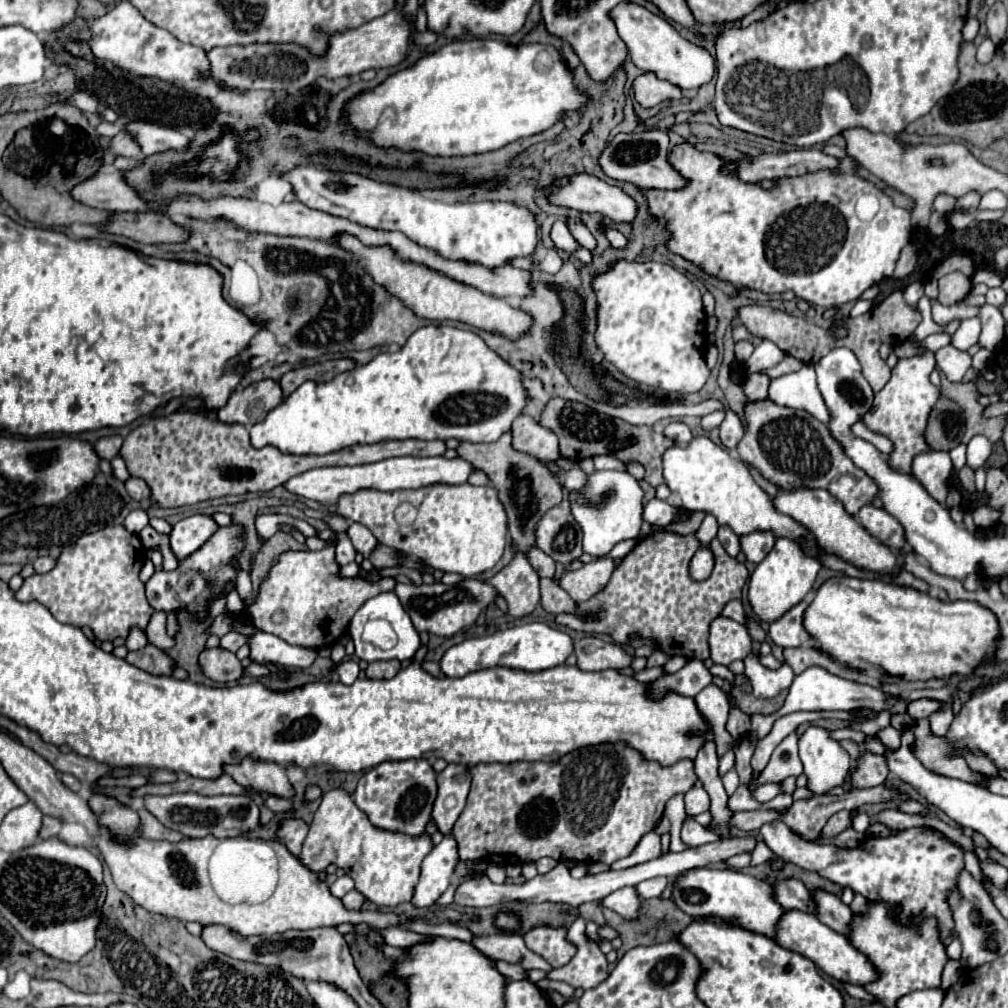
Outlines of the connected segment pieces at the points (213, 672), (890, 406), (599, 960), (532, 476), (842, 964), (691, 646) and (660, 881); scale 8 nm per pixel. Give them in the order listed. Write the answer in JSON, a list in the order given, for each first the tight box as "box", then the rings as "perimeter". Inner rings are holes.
[{"box":[200,647,242,683],"perimeter":[[[222,647],[206,649],[200,653],[200,669],[216,683],[238,681],[242,677],[242,665],[238,657]]]},{"box":[864,347,940,473],"perimeter":[[[922,347],[914,357],[900,359],[898,365],[892,369],[892,379],[880,393],[876,393],[872,411],[864,415],[864,423],[868,425],[868,429],[894,441],[896,447],[890,455],[890,465],[902,473],[910,473],[910,463],[918,453],[930,451],[924,441],[924,429],[934,401],[938,401],[940,397],[940,389],[930,383],[930,373],[934,371],[934,367],[934,353],[926,347]]]},{"box":[548,917,608,989],"perimeter":[[[578,917],[578,921],[574,921],[568,927],[566,939],[576,947],[576,955],[570,959],[568,965],[548,973],[550,979],[564,981],[574,989],[576,987],[592,989],[594,985],[598,987],[608,977],[608,961],[600,951],[600,947],[594,941],[588,941],[584,933],[584,925],[586,925],[584,917]]]},{"box":[458,433,562,553],"perimeter":[[[504,433],[496,443],[482,443],[474,445],[462,441],[458,445],[458,455],[472,463],[476,469],[482,469],[492,487],[498,491],[500,501],[504,503],[508,515],[508,531],[512,539],[512,549],[526,553],[530,547],[536,545],[534,541],[534,525],[536,521],[554,505],[562,501],[562,487],[554,481],[554,477],[546,471],[546,467],[532,455],[516,451],[512,447],[512,433]]]},{"box":[772,909,878,985],"perimeter":[[[798,909],[784,911],[776,925],[776,933],[774,933],[772,941],[784,949],[790,949],[790,951],[800,953],[802,957],[814,961],[826,975],[830,975],[838,981],[850,981],[854,985],[864,985],[878,977],[872,963],[858,949],[854,949],[844,935],[834,933],[834,929],[822,925],[812,913],[802,913]]]},{"box":[554,529,748,661],"perimeter":[[[666,529],[654,531],[638,541],[622,559],[602,591],[584,603],[576,603],[576,613],[560,613],[554,621],[558,625],[582,621],[582,625],[588,627],[580,627],[578,631],[608,631],[618,645],[628,645],[632,635],[646,637],[656,641],[658,649],[670,657],[682,655],[686,659],[706,661],[710,657],[710,623],[720,617],[728,601],[742,597],[748,569],[730,557],[718,539],[712,539],[710,549],[716,559],[714,571],[706,581],[694,581],[688,575],[688,563],[698,549],[700,541],[696,539],[696,533],[678,535]],[[580,615],[586,615],[586,619],[580,619]]]},{"box":[636,877,668,899],"perimeter":[[[652,877],[652,879],[640,881],[636,885],[636,893],[638,893],[640,899],[650,899],[650,897],[658,897],[666,887],[668,887],[666,877]]]}]

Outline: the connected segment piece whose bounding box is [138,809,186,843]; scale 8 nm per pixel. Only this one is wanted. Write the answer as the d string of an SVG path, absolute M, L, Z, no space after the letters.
M138 809L140 815L140 835L146 839L166 839L166 841L180 841L186 839L182 833L166 829L148 809Z

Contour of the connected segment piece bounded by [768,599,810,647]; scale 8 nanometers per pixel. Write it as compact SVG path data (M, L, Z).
M808 599L794 605L790 611L786 611L778 621L770 623L770 639L774 639L780 647L800 647L804 641L810 639L808 631L802 625L804 609L808 607Z

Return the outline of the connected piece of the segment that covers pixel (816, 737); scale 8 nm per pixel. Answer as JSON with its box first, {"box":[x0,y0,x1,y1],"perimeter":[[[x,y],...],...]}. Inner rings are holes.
{"box":[798,725,850,795],"perimeter":[[[808,725],[808,729],[798,739],[798,747],[800,747],[800,759],[804,763],[804,775],[808,777],[810,791],[814,791],[816,795],[824,795],[828,789],[844,783],[844,779],[850,773],[850,757],[842,749],[842,745],[830,735],[828,729]]]}

